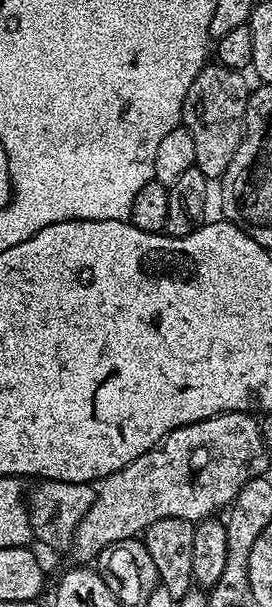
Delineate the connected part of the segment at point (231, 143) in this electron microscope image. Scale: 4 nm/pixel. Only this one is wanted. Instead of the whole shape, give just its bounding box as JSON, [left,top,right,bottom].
[182,61,252,181]

